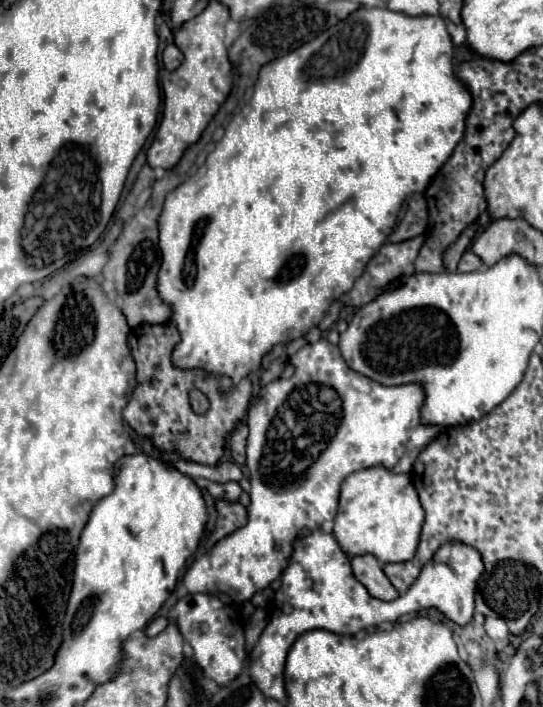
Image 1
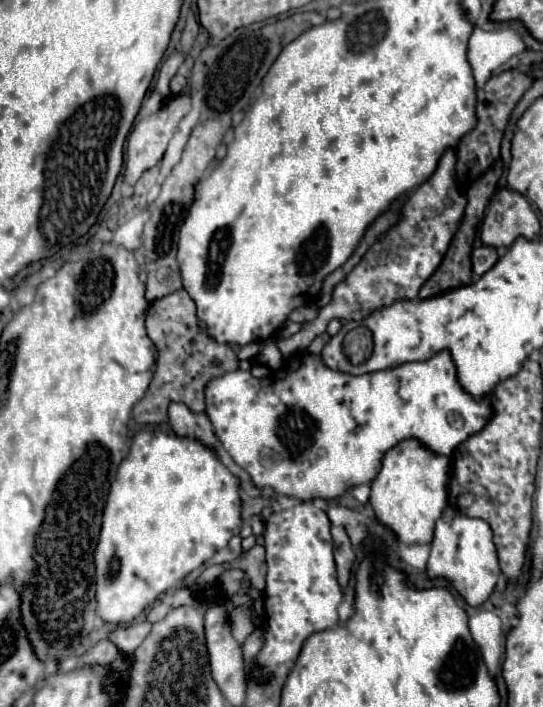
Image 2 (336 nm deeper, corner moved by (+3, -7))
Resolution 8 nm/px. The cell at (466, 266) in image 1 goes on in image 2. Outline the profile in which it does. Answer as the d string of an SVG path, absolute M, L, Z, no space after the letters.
M478 247L472 251L472 269L476 275L484 275L498 261L498 251L494 247Z

